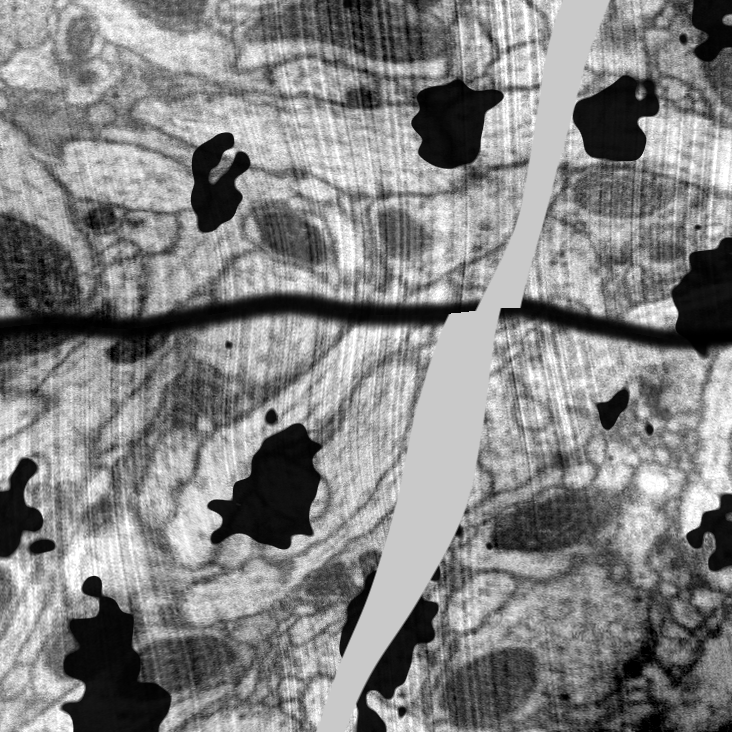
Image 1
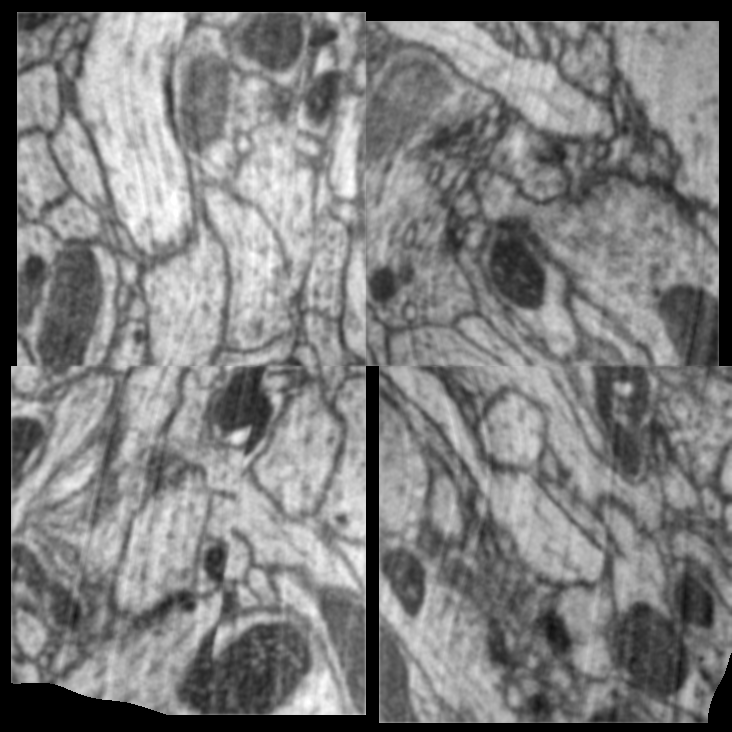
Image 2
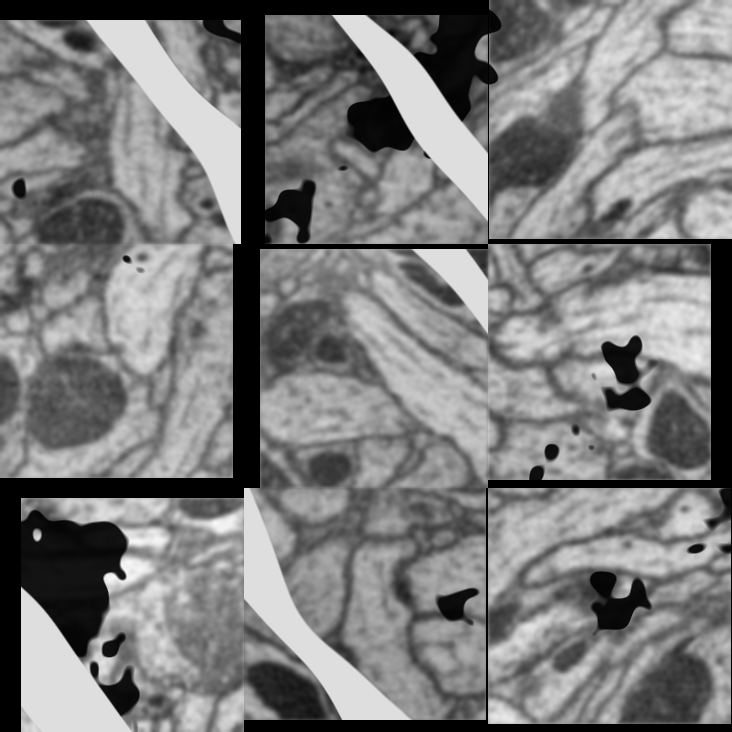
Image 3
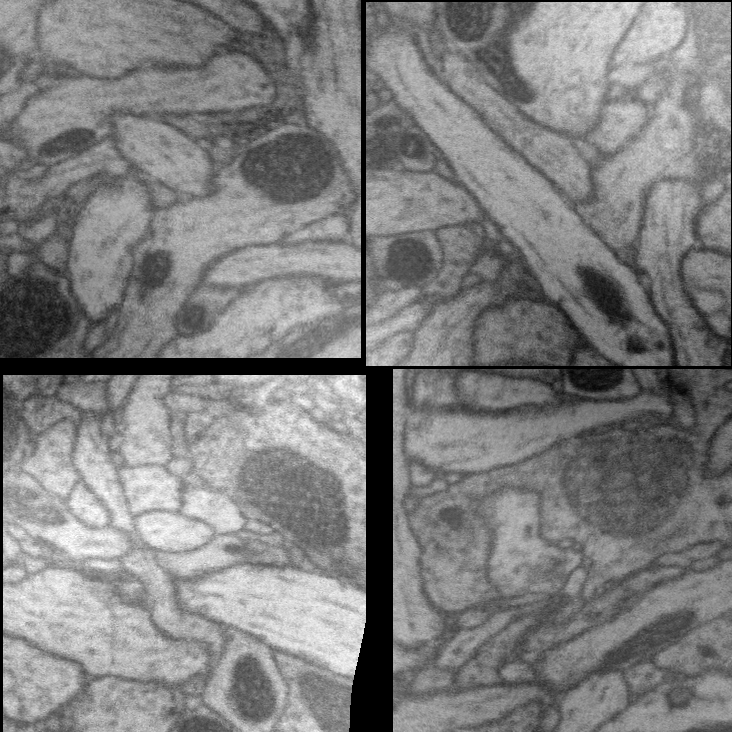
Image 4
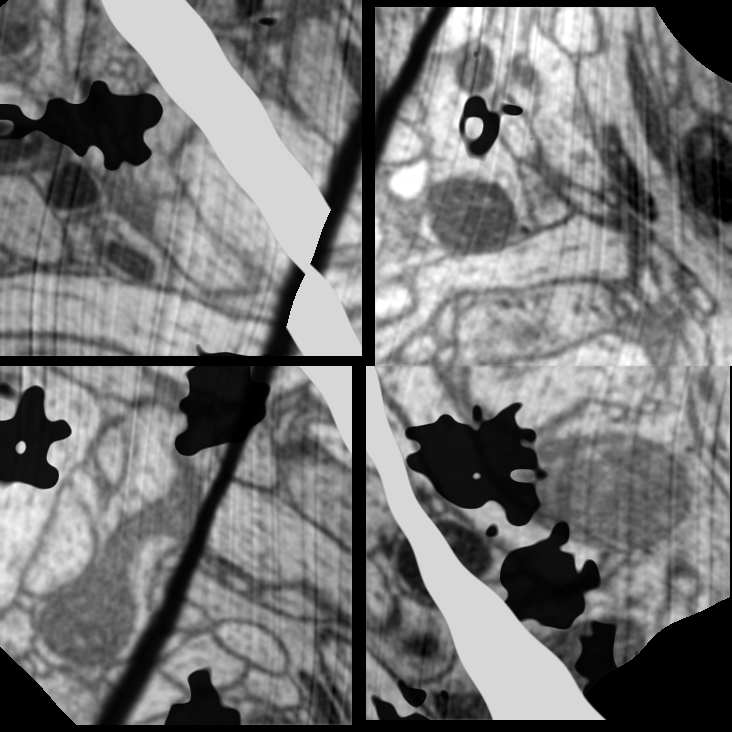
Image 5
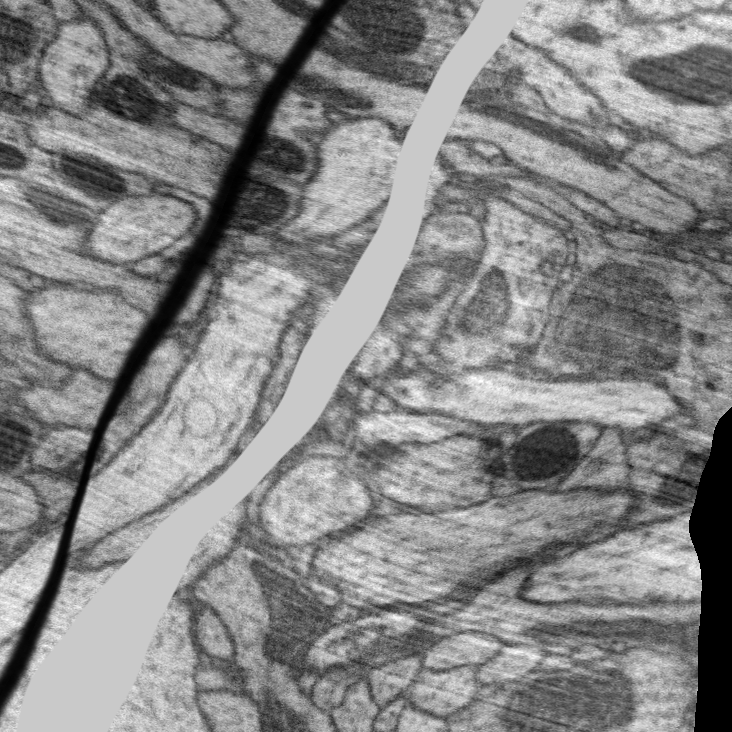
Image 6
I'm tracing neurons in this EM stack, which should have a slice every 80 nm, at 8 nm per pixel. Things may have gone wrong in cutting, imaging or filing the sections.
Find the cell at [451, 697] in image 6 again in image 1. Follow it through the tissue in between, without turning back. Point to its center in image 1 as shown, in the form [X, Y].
[506, 19]

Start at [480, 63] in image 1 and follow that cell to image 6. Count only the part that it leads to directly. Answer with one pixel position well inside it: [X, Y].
[386, 682]

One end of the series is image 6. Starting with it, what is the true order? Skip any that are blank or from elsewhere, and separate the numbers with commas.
6, 5, 4, 3, 2, 1

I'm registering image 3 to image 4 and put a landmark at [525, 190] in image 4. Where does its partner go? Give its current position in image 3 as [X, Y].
[451, 388]

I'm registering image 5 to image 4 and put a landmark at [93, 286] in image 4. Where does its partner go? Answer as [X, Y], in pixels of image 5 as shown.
[453, 21]

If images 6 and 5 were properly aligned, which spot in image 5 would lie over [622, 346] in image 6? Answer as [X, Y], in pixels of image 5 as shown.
[604, 510]

